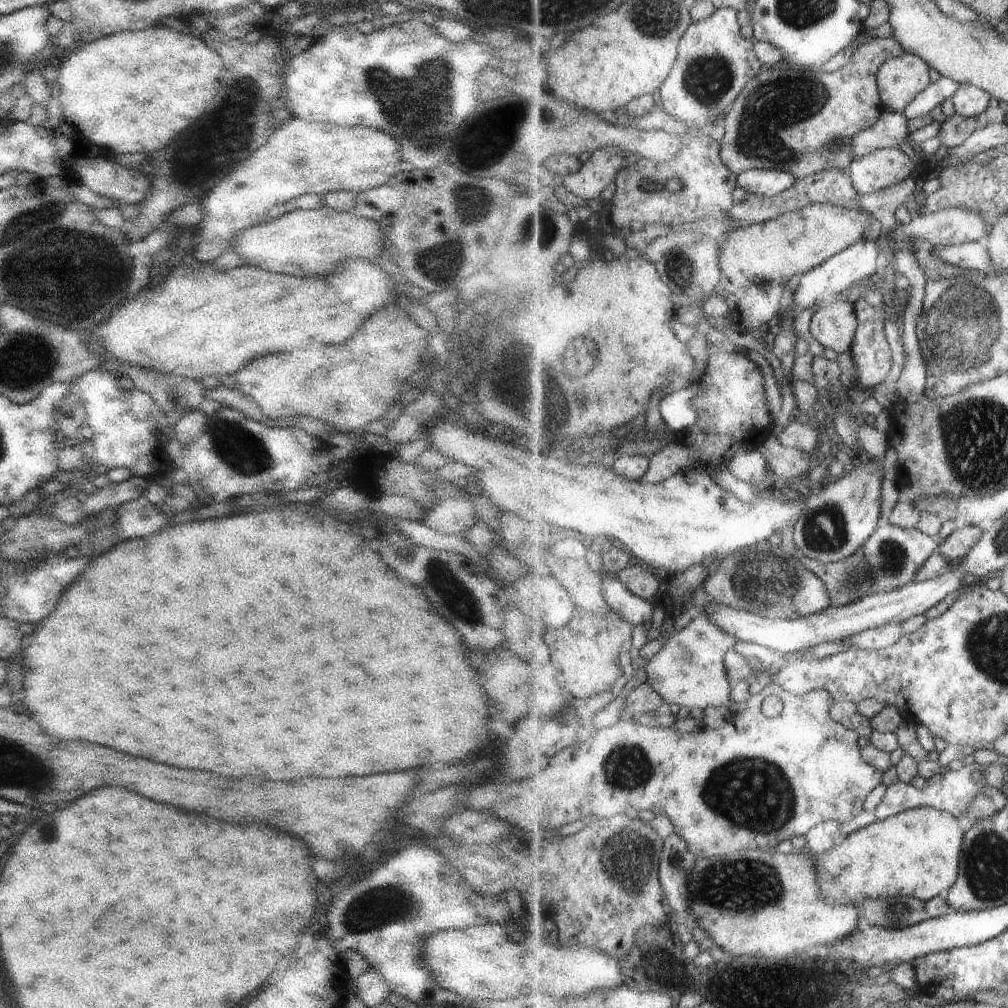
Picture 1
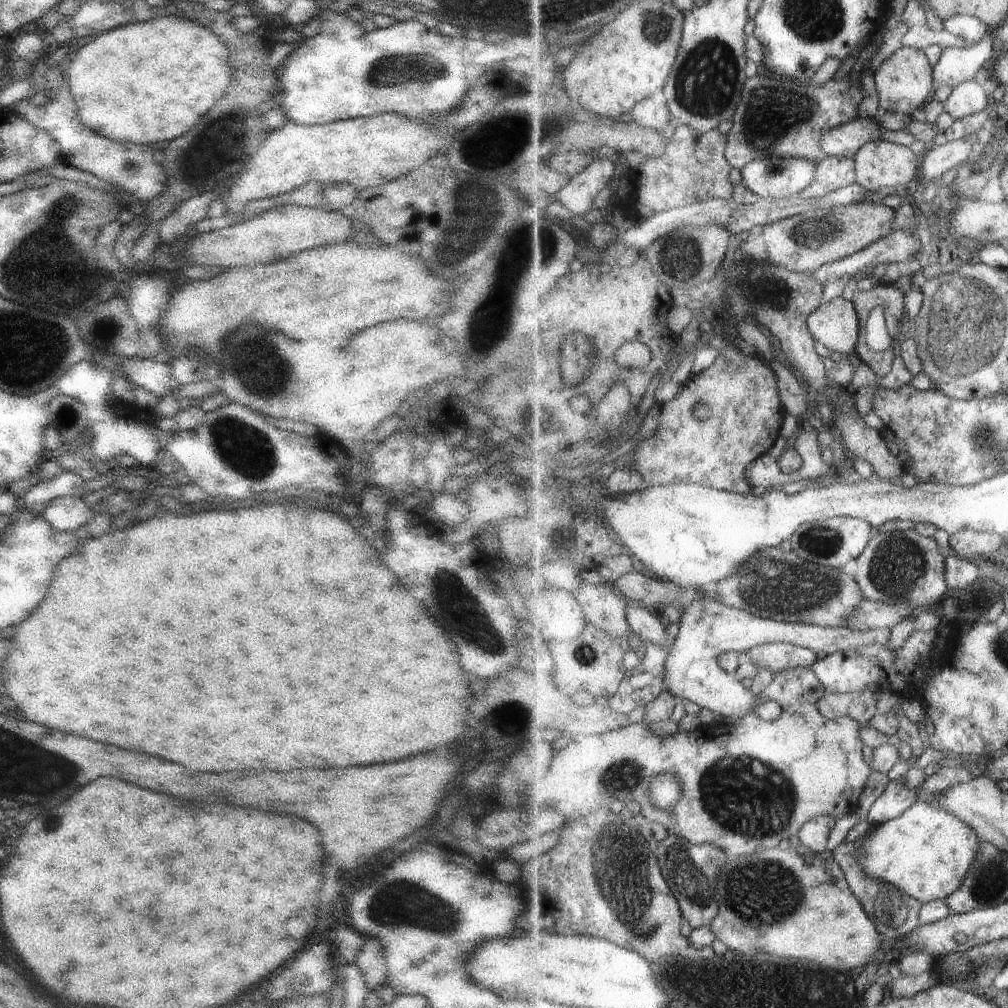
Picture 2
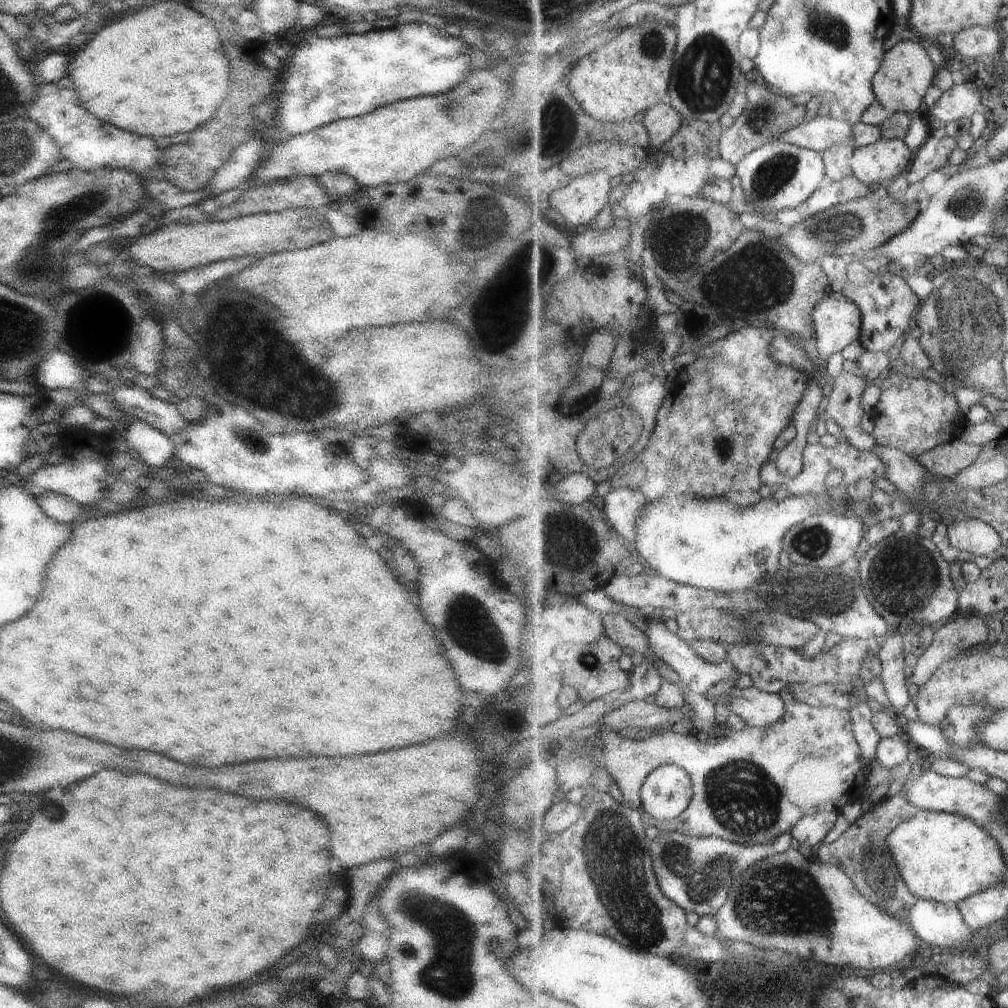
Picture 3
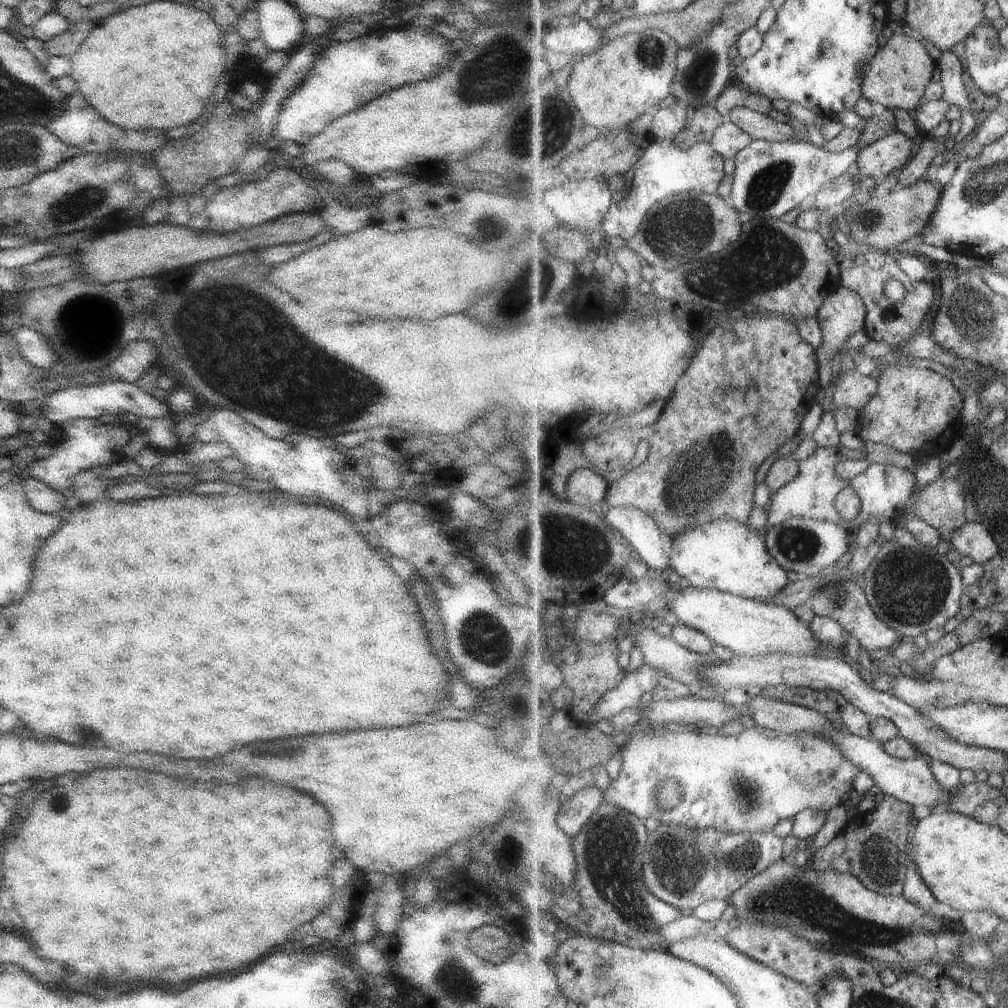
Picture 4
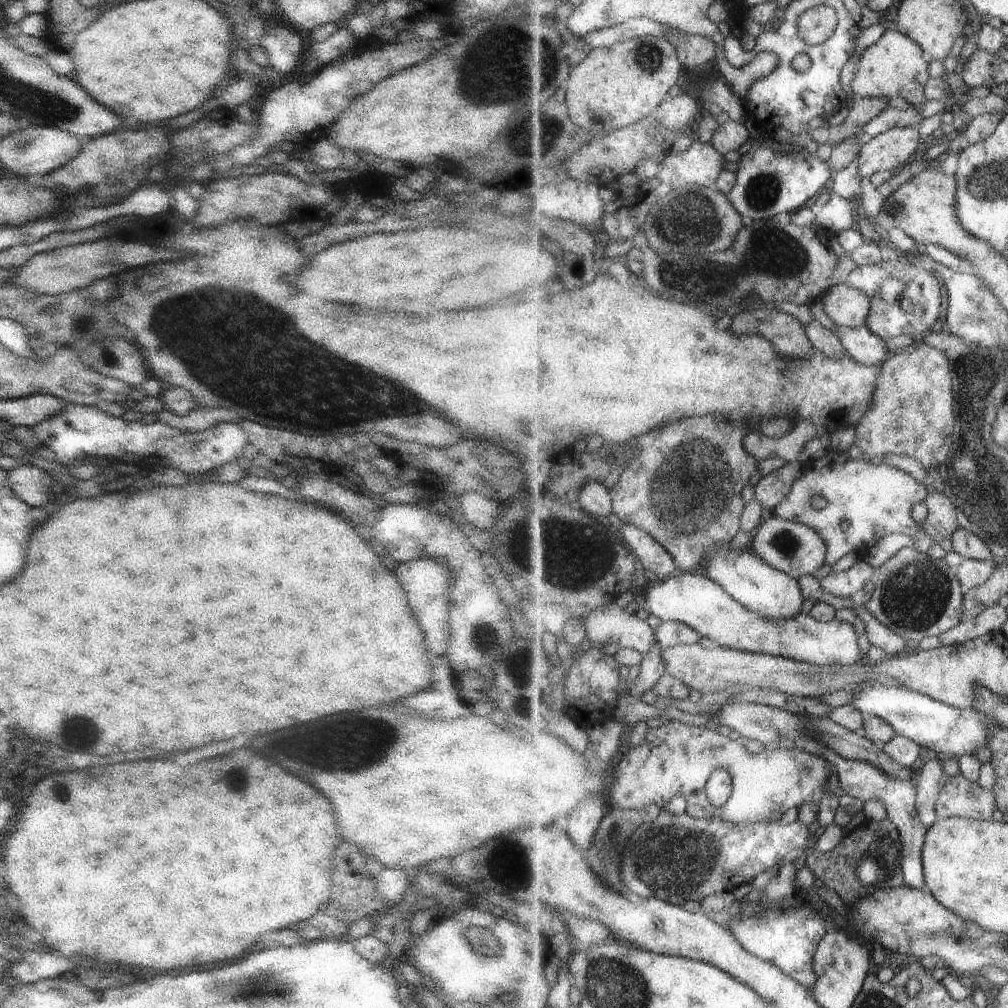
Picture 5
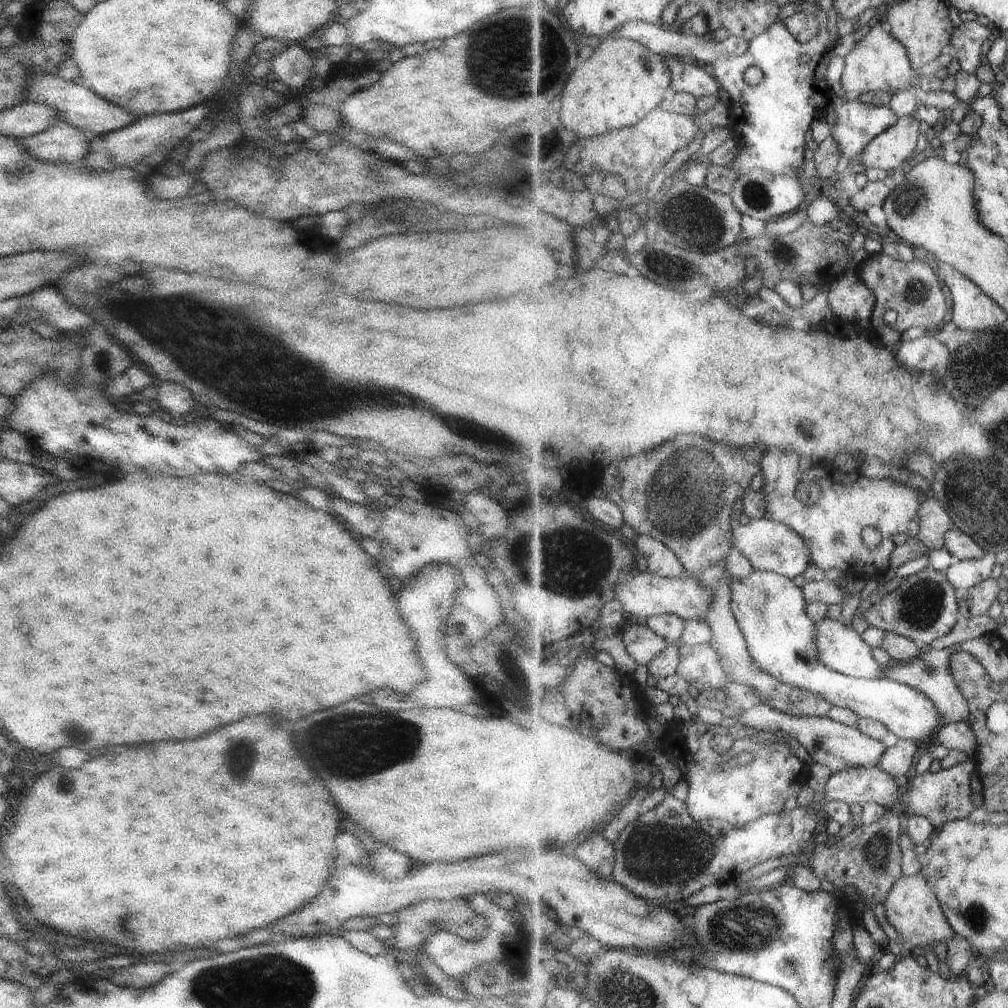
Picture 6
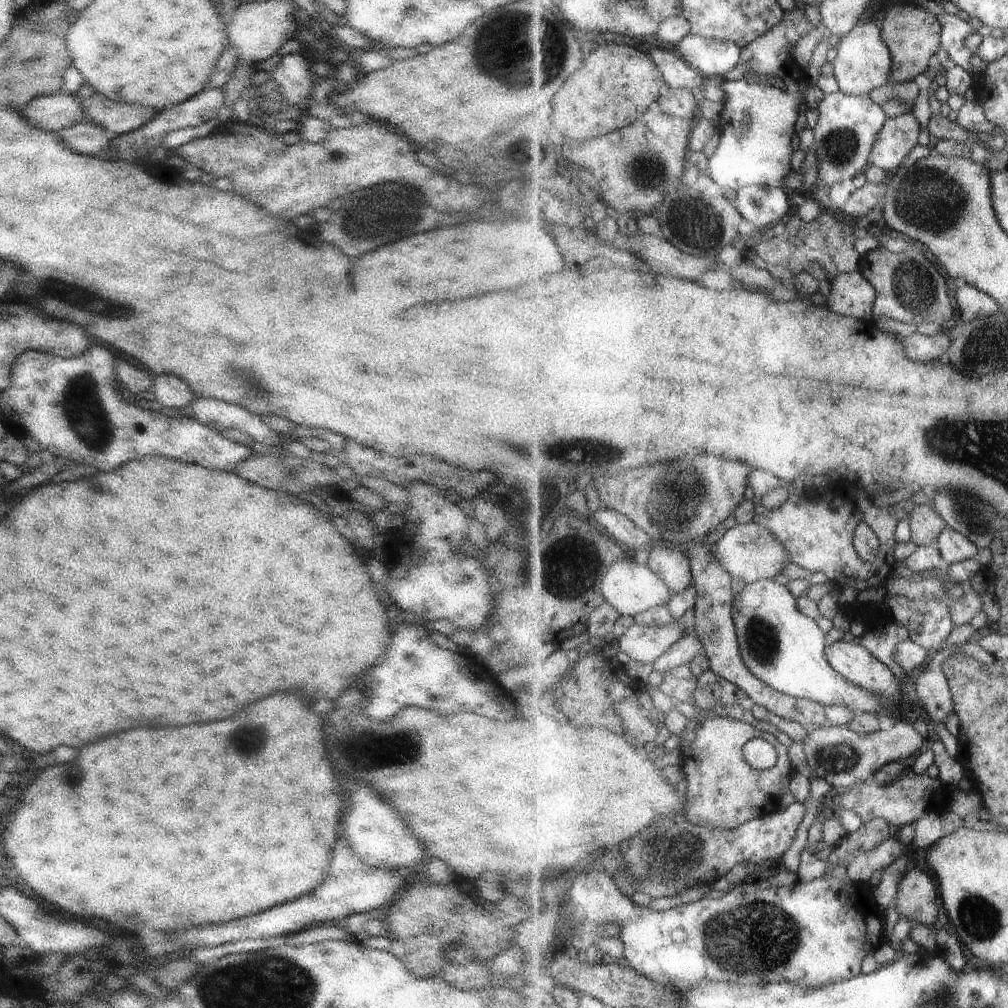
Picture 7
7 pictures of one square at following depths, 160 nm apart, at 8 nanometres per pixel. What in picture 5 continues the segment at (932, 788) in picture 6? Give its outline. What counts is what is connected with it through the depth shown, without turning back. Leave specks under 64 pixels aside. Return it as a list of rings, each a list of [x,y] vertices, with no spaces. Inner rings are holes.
[[[961,774],[950,776],[936,806],[937,821],[947,817],[967,817],[986,821],[993,818],[998,804],[995,791],[984,790],[977,781],[971,782]]]

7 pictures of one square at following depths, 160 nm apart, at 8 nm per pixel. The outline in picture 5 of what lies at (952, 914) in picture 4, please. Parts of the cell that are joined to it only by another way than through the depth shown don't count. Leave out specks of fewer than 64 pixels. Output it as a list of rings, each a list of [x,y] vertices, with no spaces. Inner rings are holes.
[[[835,751],[823,754],[826,759],[836,764],[839,785],[843,793],[859,798],[864,804],[872,798],[882,800],[888,810],[888,819],[897,825],[902,838],[902,873],[904,884],[913,888],[923,889],[925,886],[922,850],[926,841],[928,828],[917,816],[917,787],[915,780],[900,779],[887,774],[874,764],[867,761],[846,759]]]

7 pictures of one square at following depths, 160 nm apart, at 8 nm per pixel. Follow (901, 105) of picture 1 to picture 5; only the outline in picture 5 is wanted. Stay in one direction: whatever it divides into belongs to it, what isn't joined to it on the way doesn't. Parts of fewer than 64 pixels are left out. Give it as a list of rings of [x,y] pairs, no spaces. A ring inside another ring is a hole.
[[[889,29],[861,56],[851,87],[855,97],[887,100],[901,97],[914,107],[921,108],[927,102],[925,85],[929,79],[929,58],[924,48],[901,31]]]

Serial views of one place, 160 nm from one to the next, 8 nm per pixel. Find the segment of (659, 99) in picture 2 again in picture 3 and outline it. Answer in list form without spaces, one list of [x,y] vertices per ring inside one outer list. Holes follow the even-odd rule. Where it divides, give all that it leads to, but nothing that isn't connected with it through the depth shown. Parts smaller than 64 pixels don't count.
[[[669,102],[655,104],[643,113],[641,124],[649,136],[652,148],[661,148],[665,142],[671,140],[683,124],[683,117]]]

